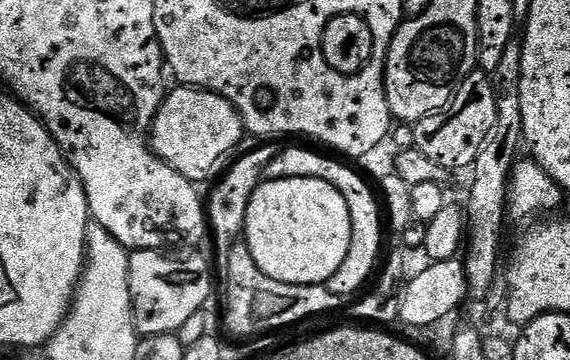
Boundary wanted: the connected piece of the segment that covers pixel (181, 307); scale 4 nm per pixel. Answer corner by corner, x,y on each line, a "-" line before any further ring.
137,250
129,257
129,292
131,293
131,307
133,308
133,316
135,317
135,329
140,335
148,334
173,334
183,327
185,320
189,320
189,316
200,313
208,305
207,297
211,294
211,270
207,267
207,262
203,258
187,258
184,262
174,262
174,257
168,256
166,253
158,250

